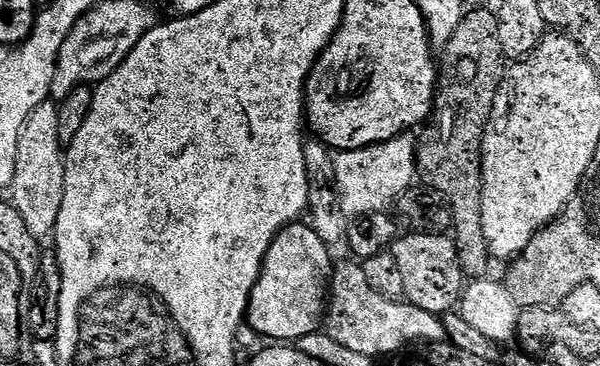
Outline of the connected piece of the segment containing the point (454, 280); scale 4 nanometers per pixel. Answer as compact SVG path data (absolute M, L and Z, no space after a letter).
M407 232L399 236L392 246L396 267L404 278L406 301L423 311L445 315L462 300L464 274L458 258L458 247L453 236L444 233Z

